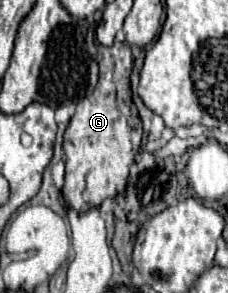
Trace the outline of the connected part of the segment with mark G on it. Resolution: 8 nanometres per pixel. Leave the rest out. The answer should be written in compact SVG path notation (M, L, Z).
M114 40L110 48L98 46L96 62L100 66L100 80L92 96L78 102L76 114L72 116L64 134L64 156L66 156L66 182L62 196L76 212L100 206L104 198L116 196L126 186L128 170L134 156L140 150L142 128L132 126L132 92L130 92L130 70L132 52L122 40Z

